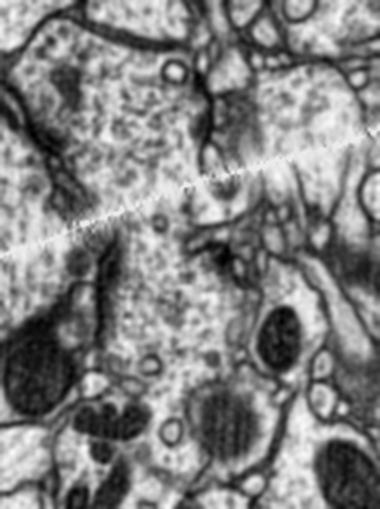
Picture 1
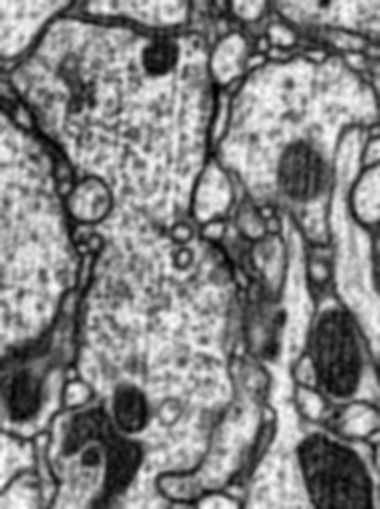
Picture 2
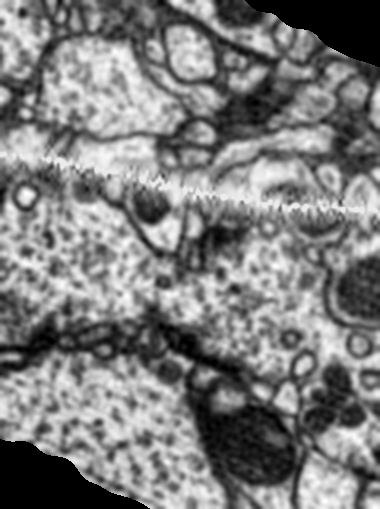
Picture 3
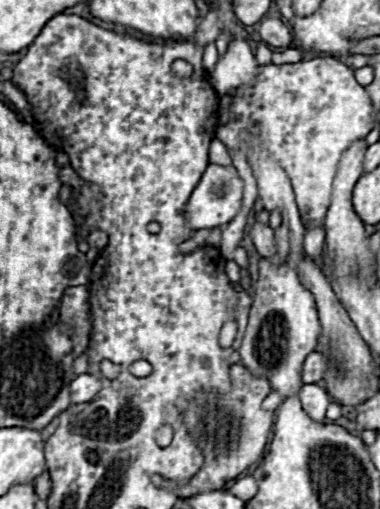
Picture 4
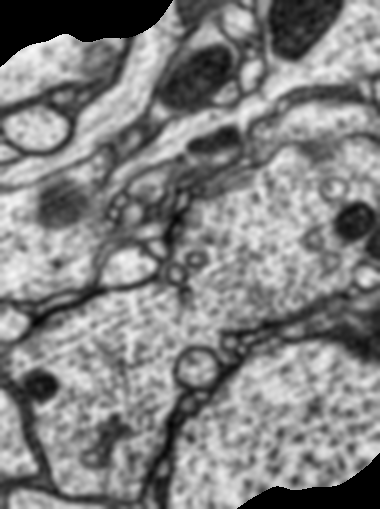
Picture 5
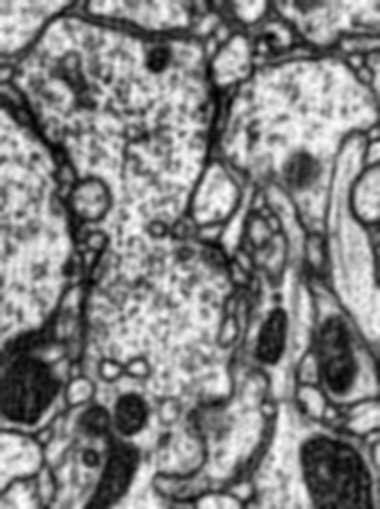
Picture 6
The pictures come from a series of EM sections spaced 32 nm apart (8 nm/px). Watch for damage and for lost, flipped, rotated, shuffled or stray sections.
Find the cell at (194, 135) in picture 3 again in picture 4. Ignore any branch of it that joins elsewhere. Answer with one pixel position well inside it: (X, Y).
(315, 238)

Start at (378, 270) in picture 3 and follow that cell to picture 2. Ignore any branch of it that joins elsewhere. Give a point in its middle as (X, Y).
(232, 443)

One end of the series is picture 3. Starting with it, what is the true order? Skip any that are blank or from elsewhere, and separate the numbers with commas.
3, 1, 4, 6, 5, 2

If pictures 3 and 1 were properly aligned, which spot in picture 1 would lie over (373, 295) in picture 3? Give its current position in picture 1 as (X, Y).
(223, 426)

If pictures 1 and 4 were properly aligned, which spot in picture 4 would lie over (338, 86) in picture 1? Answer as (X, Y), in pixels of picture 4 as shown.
(346, 83)

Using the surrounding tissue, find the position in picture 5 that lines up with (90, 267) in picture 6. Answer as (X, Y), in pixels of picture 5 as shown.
(254, 333)

